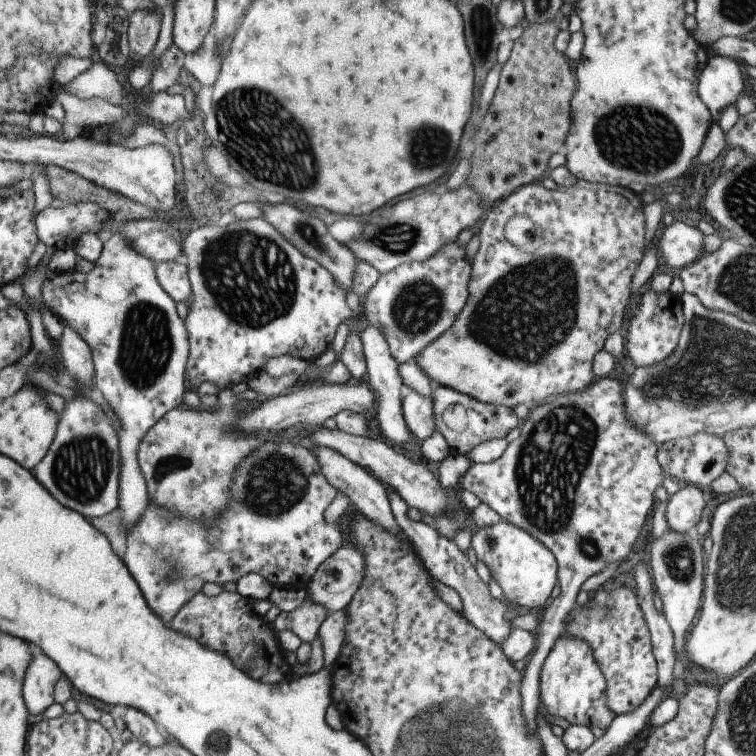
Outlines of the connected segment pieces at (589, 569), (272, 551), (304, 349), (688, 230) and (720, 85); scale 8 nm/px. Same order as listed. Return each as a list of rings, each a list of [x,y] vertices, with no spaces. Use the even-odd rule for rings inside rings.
[[[611,378],[599,379],[593,382],[585,390],[575,393],[568,393],[563,395],[556,395],[550,398],[547,403],[530,406],[527,417],[521,421],[521,434],[519,438],[513,440],[505,448],[505,451],[498,460],[494,462],[484,463],[471,463],[467,468],[467,471],[461,476],[460,482],[458,483],[459,489],[467,490],[472,492],[477,499],[487,505],[491,510],[494,510],[500,517],[507,523],[517,526],[524,532],[527,532],[530,536],[533,536],[538,542],[541,542],[555,558],[557,562],[557,587],[556,593],[552,596],[551,600],[544,607],[545,611],[541,612],[539,616],[539,623],[537,626],[537,633],[534,637],[534,650],[526,658],[525,668],[521,671],[520,684],[519,684],[519,697],[520,697],[520,712],[524,721],[525,731],[527,735],[536,734],[536,715],[541,710],[540,697],[539,697],[539,674],[543,667],[546,657],[549,655],[551,648],[554,643],[561,637],[562,631],[564,630],[564,622],[567,615],[570,614],[574,607],[575,599],[580,589],[580,586],[593,574],[601,571],[610,564],[617,563],[618,566],[623,560],[625,560],[627,554],[631,550],[631,546],[635,542],[636,536],[641,530],[641,525],[648,521],[650,517],[650,508],[653,504],[653,490],[657,486],[661,485],[663,480],[664,472],[659,468],[657,464],[656,454],[657,446],[653,440],[649,440],[649,436],[645,432],[637,432],[637,428],[633,428],[633,422],[625,416],[625,406],[623,406],[623,400],[621,400],[621,382],[617,380],[611,380]]]
[[[281,440],[281,441],[267,441],[256,447],[249,455],[236,465],[236,471],[232,473],[232,480],[228,485],[228,504],[218,513],[213,515],[208,521],[200,523],[197,520],[190,519],[189,517],[182,517],[181,515],[174,515],[169,513],[167,508],[158,507],[157,505],[147,504],[145,511],[141,514],[138,522],[125,531],[125,554],[123,554],[123,563],[129,575],[135,580],[147,607],[156,615],[160,620],[170,624],[170,621],[177,615],[177,612],[189,600],[196,596],[206,582],[215,583],[220,586],[226,582],[235,583],[240,577],[248,573],[256,573],[261,576],[271,588],[291,588],[294,590],[306,590],[308,588],[310,577],[313,576],[317,566],[326,560],[329,556],[333,555],[335,550],[338,550],[345,544],[345,526],[347,526],[346,513],[342,514],[336,522],[327,524],[325,522],[324,514],[327,506],[331,504],[336,494],[336,489],[326,480],[326,477],[321,471],[314,454],[310,448],[304,443]]]
[[[263,218],[236,219],[227,226],[201,226],[197,230],[186,230],[182,240],[182,252],[185,256],[187,268],[187,279],[190,285],[190,298],[186,303],[188,310],[183,325],[188,338],[188,356],[185,364],[184,374],[186,379],[195,387],[203,382],[213,384],[219,391],[231,389],[237,383],[247,383],[249,378],[264,368],[264,365],[271,359],[281,356],[289,356],[302,359],[304,362],[313,362],[319,355],[330,349],[331,342],[336,334],[339,324],[347,322],[351,310],[347,307],[344,293],[333,283],[329,272],[326,272],[316,261],[310,260],[300,254],[269,222]]]
[[[673,220],[670,225],[660,229],[657,234],[657,256],[661,262],[665,262],[669,268],[683,268],[691,264],[697,257],[703,253],[702,238],[703,234],[697,227]]]
[[[711,56],[699,75],[697,92],[711,112],[712,120],[719,120],[721,110],[735,104],[737,96],[745,90],[741,68],[734,61],[729,57]]]

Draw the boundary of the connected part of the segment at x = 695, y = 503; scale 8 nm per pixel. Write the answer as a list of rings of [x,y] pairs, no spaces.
[[[683,485],[667,499],[664,512],[667,530],[677,534],[689,532],[699,522],[701,511],[710,507],[710,496],[704,489]]]

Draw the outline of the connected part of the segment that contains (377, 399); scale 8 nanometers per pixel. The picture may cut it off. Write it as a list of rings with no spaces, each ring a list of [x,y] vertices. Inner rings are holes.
[[[366,325],[360,335],[362,352],[366,363],[367,382],[369,388],[374,395],[375,419],[374,425],[377,427],[377,432],[387,438],[389,444],[405,444],[413,438],[409,433],[405,422],[403,421],[401,411],[401,398],[399,397],[399,389],[402,381],[398,374],[399,364],[394,360],[394,357],[389,351],[389,346],[385,341],[384,335],[379,327]]]

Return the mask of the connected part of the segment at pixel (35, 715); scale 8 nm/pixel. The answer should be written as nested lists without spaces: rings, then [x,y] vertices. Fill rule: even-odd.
[[[35,654],[31,658],[21,688],[24,705],[31,721],[39,719],[40,714],[54,703],[53,688],[62,676],[53,660],[45,654]]]

